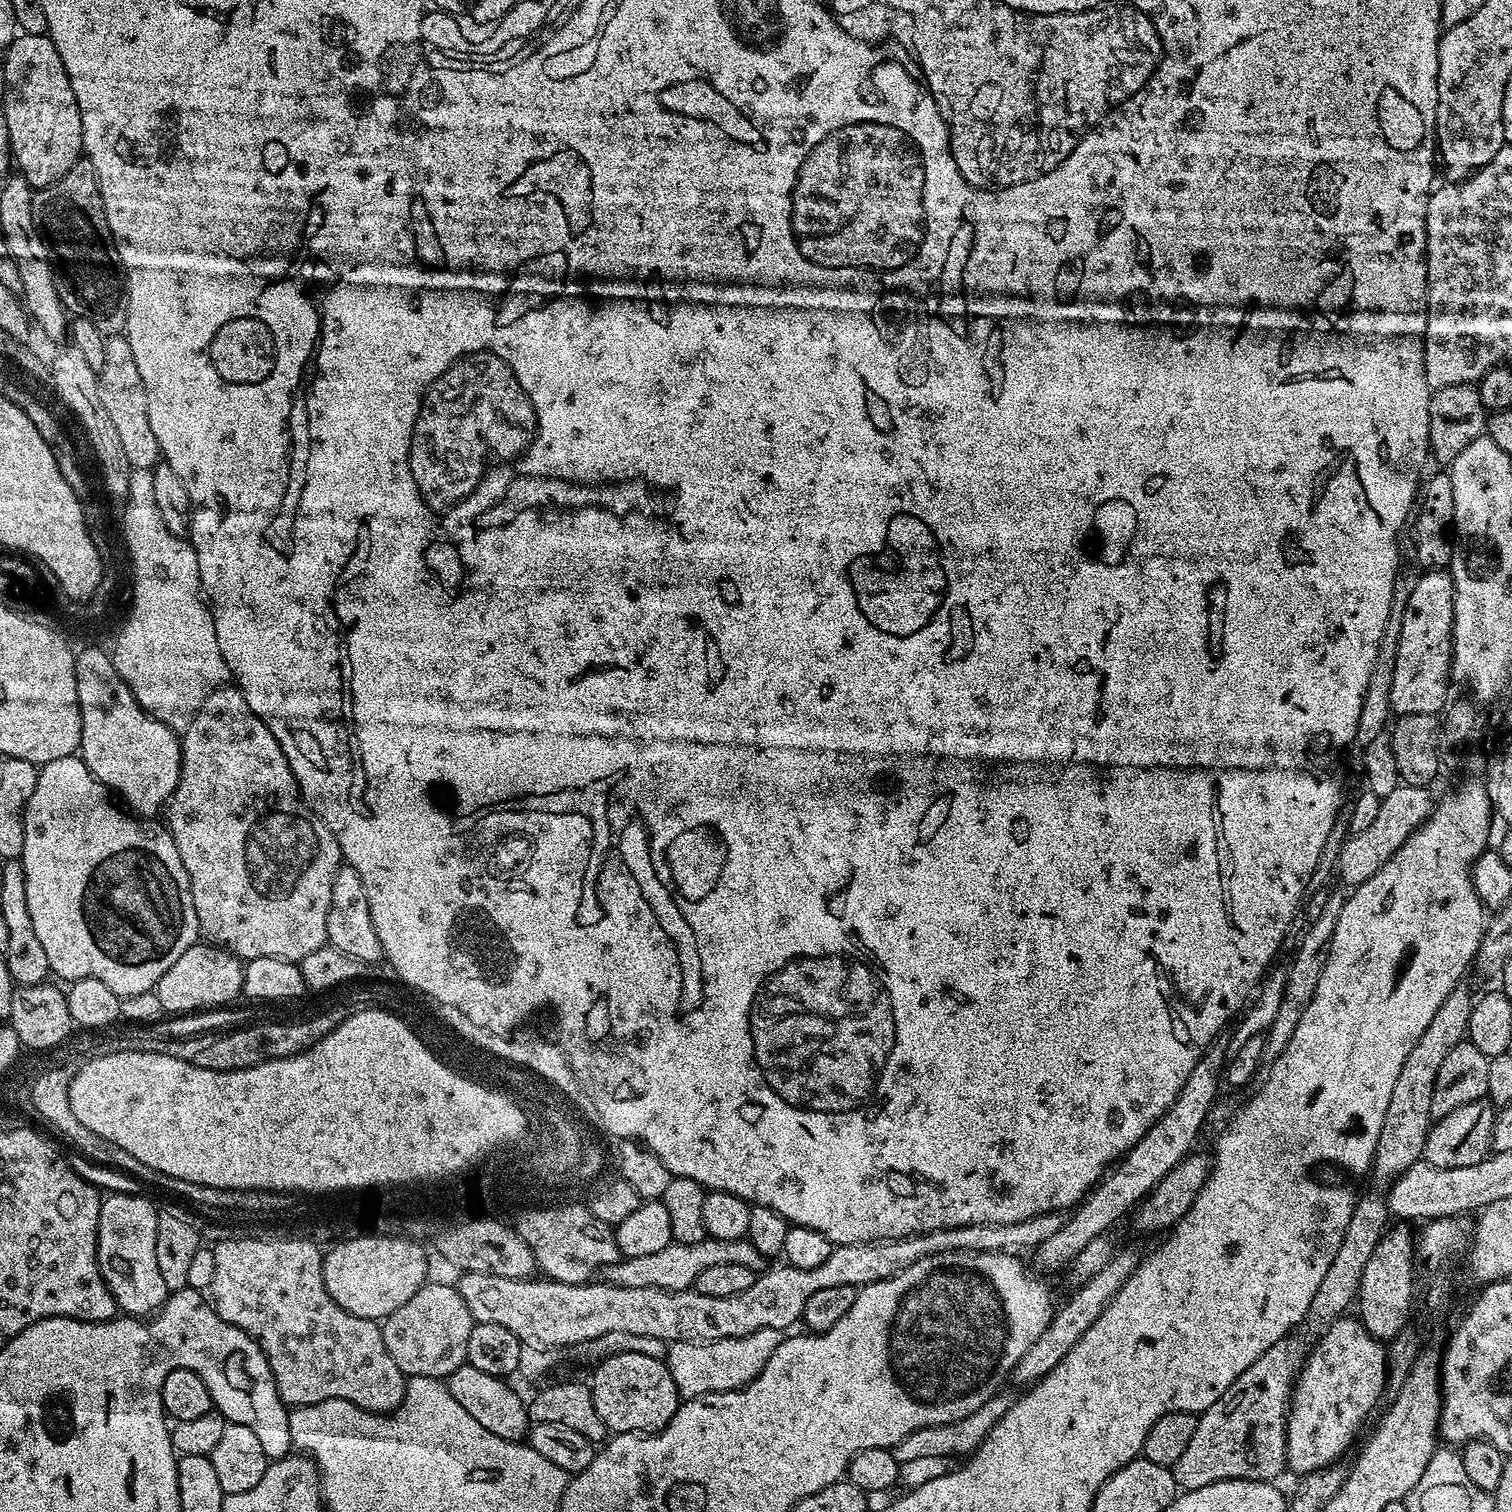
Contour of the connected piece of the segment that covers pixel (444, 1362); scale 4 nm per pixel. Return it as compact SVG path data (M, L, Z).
M426 1282L416 1291L414 1298L409 1298L405 1304L398 1306L394 1314L384 1317L382 1331L386 1350L390 1350L390 1358L398 1362L405 1377L447 1378L466 1362L466 1346L473 1323L459 1287L438 1286Z

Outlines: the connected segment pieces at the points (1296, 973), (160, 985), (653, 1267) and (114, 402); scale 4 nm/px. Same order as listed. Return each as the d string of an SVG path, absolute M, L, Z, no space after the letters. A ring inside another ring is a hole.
M1329 895L1328 901L1322 906L1320 915L1311 921L1312 925L1304 932L1300 945L1296 948L1296 954L1292 958L1292 965L1286 968L1284 978L1284 993L1282 994L1282 1006L1278 1006L1278 1014L1274 1022L1270 1022L1268 1031L1264 1036L1264 1059L1271 1062L1286 1050L1286 1042L1294 1035L1294 1029L1302 1019L1302 1010L1310 1006L1310 998L1314 998L1314 990L1318 986L1318 978L1322 978L1322 966L1326 966L1326 958L1330 950L1330 942L1334 938L1334 926L1338 926L1338 914L1342 914L1342 906L1345 897Z
M197 942L162 974L156 983L158 1002L162 1002L165 1013L193 1014L201 1010L219 1009L221 1006L231 1005L232 999L244 991L244 964L240 957L233 956L225 948L218 948L207 942Z
M705 1238L693 1244L673 1242L666 1250L657 1250L654 1254L645 1254L638 1258L622 1258L606 1269L606 1276L618 1286L635 1288L661 1288L667 1292L687 1292L695 1285L698 1274L709 1266L746 1266L746 1270L756 1273L765 1271L766 1258L758 1254L758 1249L746 1238L742 1240L714 1240Z
M127 335L110 336L105 339L106 358L102 358L102 370L98 374L98 398L102 398L102 407L110 417L114 431L122 441L122 450L126 454L126 462L132 469L147 468L149 470L161 463L162 457L158 438L154 438L154 430L150 430L150 410L146 406L146 386L142 386L142 374L138 374L138 365L134 363L134 354L130 351Z

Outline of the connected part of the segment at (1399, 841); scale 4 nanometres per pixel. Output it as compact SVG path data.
M1403 782L1392 791L1380 797L1378 815L1374 818L1374 823L1367 830L1358 830L1351 833L1348 841L1340 848L1340 853L1336 856L1336 868L1340 871L1340 880L1347 886L1355 886L1366 882L1366 878L1374 878L1386 862L1398 851L1414 834L1414 830L1422 827L1428 819L1434 807L1434 796L1428 793L1429 789L1425 786L1414 786Z

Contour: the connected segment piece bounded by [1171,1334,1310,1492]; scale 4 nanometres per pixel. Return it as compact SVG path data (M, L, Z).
M1289 1334L1274 1342L1254 1366L1238 1374L1234 1386L1214 1406L1199 1413L1194 1435L1182 1458L1171 1466L1177 1489L1202 1490L1202 1486L1227 1480L1272 1482L1280 1471L1285 1471L1289 1405L1295 1382L1310 1352L1310 1340L1296 1335L1300 1334Z

